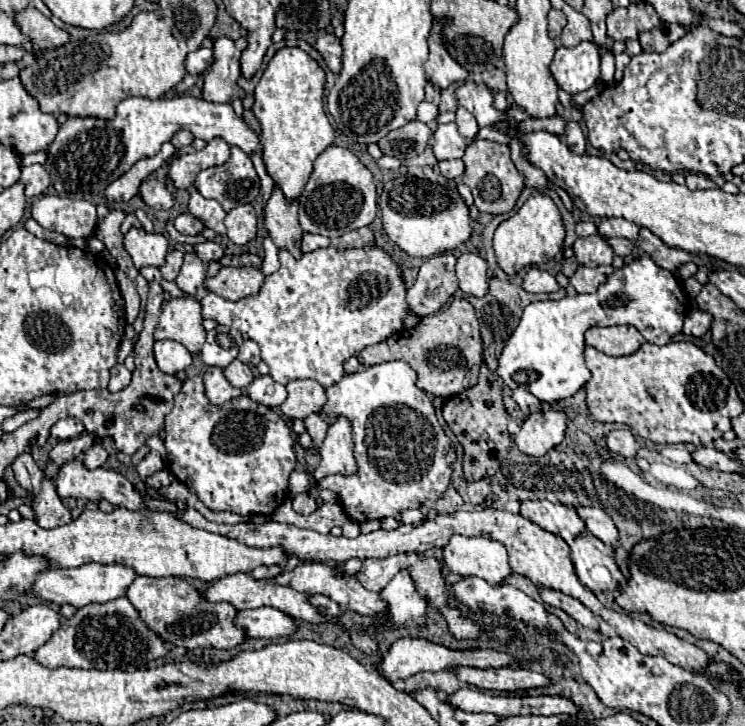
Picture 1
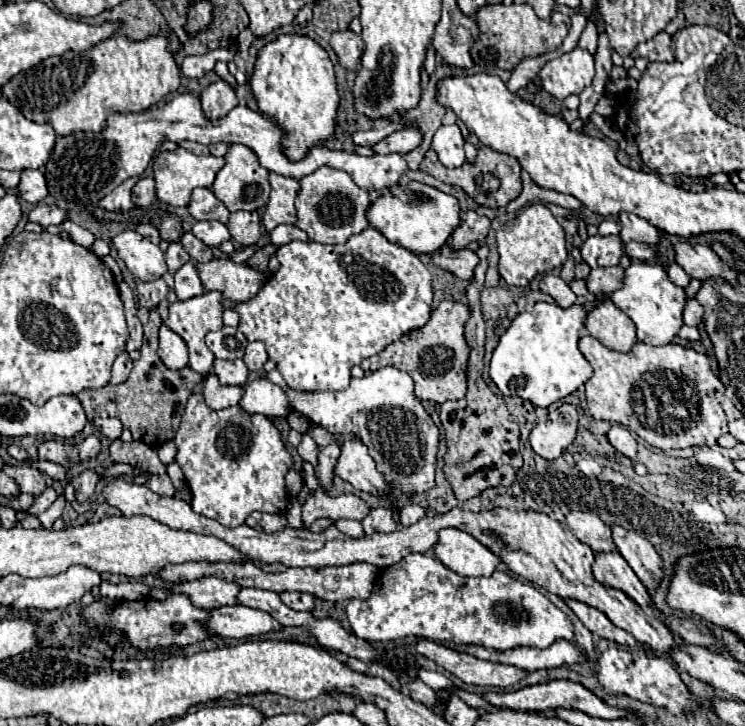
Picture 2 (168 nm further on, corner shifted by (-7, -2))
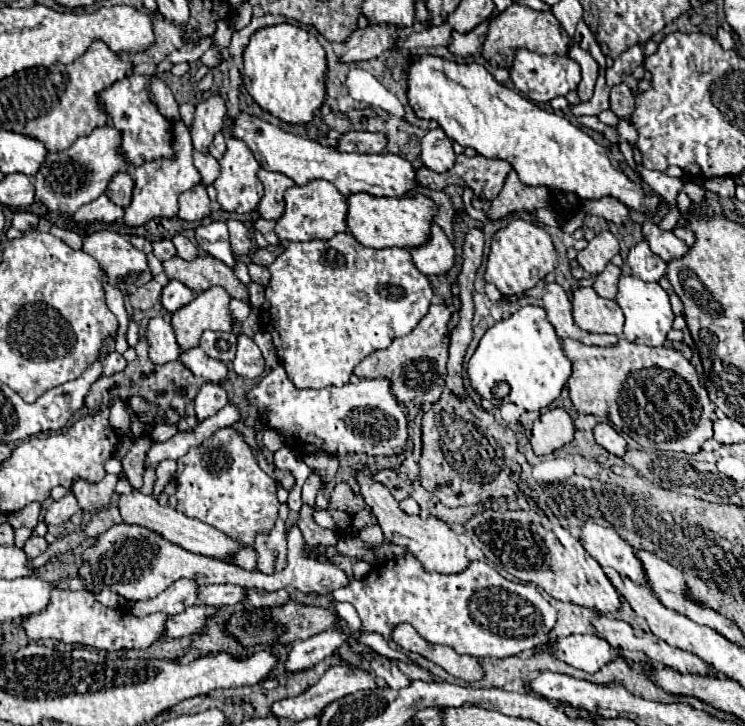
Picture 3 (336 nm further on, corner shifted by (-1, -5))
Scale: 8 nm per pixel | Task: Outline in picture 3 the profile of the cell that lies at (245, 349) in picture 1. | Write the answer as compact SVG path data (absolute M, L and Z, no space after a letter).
M239 334L239 344L237 344L237 356L233 360L235 372L243 378L257 378L265 370L265 360L261 356L259 346L245 334Z

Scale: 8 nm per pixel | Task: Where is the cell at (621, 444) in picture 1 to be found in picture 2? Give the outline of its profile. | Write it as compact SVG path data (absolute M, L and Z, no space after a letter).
M615 423L615 425L609 429L607 439L609 439L609 443L611 443L619 453L627 455L629 459L635 459L635 455L637 455L637 441L635 441L635 437L633 437L633 433L631 433L629 429L625 429L623 425L617 425L617 423Z

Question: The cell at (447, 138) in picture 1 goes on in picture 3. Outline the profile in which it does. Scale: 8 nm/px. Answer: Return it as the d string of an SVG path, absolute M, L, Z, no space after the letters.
M443 128L429 130L425 138L421 140L421 156L423 164L433 172L447 172L455 164L455 152L451 148L449 136L443 132Z

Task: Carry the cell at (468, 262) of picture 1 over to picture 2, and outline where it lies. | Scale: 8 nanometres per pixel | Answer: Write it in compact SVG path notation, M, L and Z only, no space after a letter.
M449 243L443 245L437 253L431 253L431 261L443 269L443 271L449 271L453 275L457 275L459 279L465 279L469 281L471 279L471 273L475 269L475 265L479 263L479 257L475 251L471 249L453 249Z

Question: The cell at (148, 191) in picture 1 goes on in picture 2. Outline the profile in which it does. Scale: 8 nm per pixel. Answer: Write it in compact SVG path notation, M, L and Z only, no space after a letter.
M141 177L131 191L131 199L137 207L149 207L155 201L155 183L151 177Z

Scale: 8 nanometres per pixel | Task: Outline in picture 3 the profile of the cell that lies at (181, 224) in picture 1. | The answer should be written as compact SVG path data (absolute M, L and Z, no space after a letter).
M211 222L211 224L199 226L195 230L195 240L207 254L225 262L229 268L233 268L235 256L229 246L229 234L227 234L225 222Z

